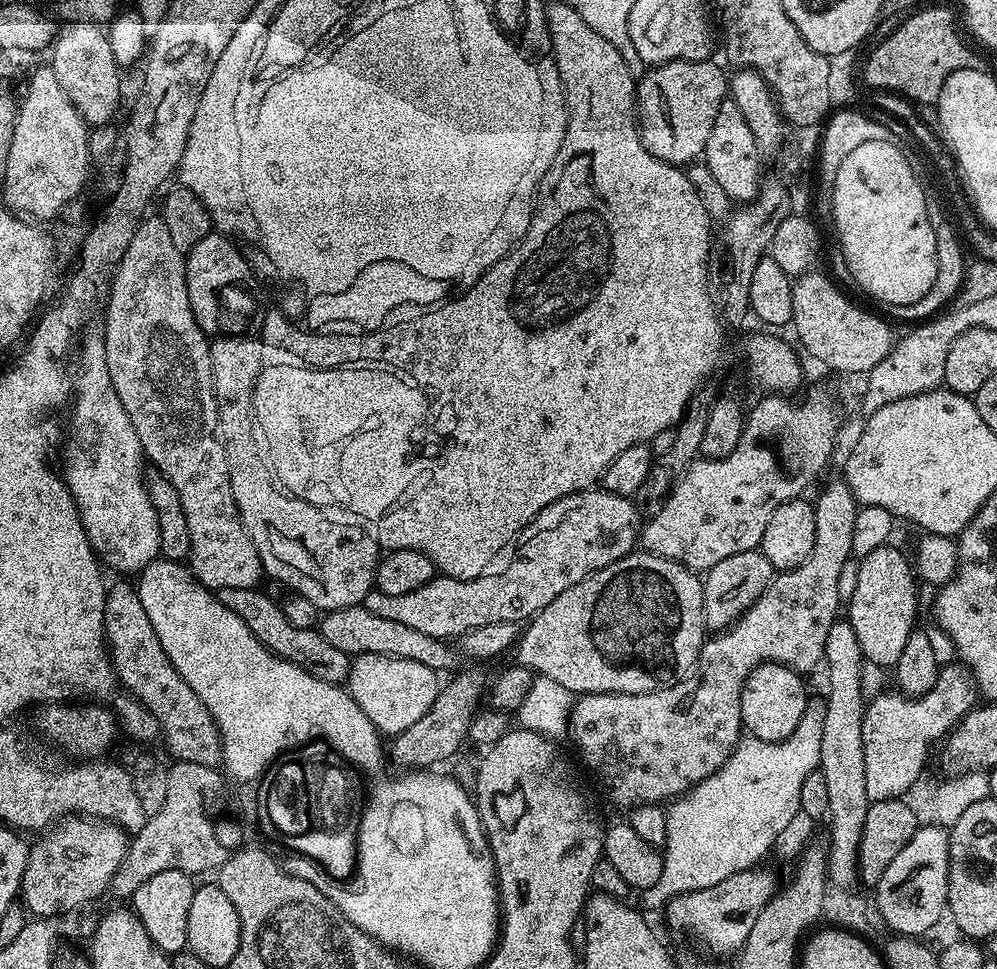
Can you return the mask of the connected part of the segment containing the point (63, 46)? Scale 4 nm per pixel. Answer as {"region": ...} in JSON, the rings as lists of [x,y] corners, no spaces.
{"region":[[[65,23],[52,41],[50,55],[50,66],[54,70],[54,78],[58,78],[58,86],[66,90],[66,98],[74,102],[86,123],[89,126],[112,124],[112,115],[120,104],[122,72],[114,62],[107,31],[99,24]]]}

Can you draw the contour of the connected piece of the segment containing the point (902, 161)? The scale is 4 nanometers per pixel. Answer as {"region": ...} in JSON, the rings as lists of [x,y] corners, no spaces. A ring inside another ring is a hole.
{"region":[[[868,141],[855,147],[838,166],[837,176],[833,182],[833,208],[832,224],[836,228],[836,236],[840,239],[840,252],[844,255],[844,264],[848,267],[848,272],[852,275],[852,280],[868,296],[873,296],[876,300],[881,300],[885,306],[894,304],[913,304],[918,302],[918,298],[925,296],[934,286],[934,277],[938,272],[938,258],[936,257],[936,247],[934,246],[934,230],[931,228],[930,218],[926,216],[926,203],[922,196],[922,186],[918,178],[914,176],[906,158],[902,156],[902,151],[897,145],[891,145],[886,141]]]}

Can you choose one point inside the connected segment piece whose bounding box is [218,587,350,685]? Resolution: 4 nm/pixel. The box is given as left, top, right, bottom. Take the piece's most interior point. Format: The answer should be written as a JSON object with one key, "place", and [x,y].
{"place":[305,647]}

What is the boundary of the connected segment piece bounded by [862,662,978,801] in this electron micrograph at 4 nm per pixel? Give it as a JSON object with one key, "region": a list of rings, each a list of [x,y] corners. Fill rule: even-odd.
{"region":[[[959,662],[943,665],[938,682],[926,694],[909,698],[899,691],[891,691],[873,700],[871,697],[862,718],[862,754],[866,754],[869,801],[901,799],[904,791],[923,774],[932,743],[947,737],[978,700],[972,673]]]}

